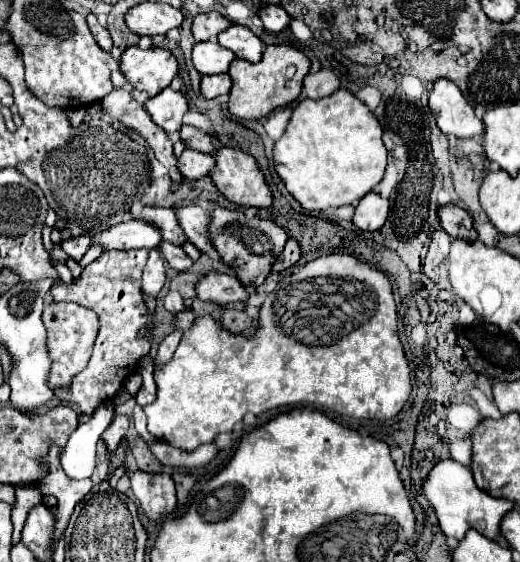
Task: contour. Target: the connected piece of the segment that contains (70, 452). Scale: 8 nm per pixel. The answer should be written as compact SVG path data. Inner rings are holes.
M112 400L105 402L96 409L91 420L79 424L61 454L63 470L75 480L89 478L95 468L95 444L112 421L115 407Z

